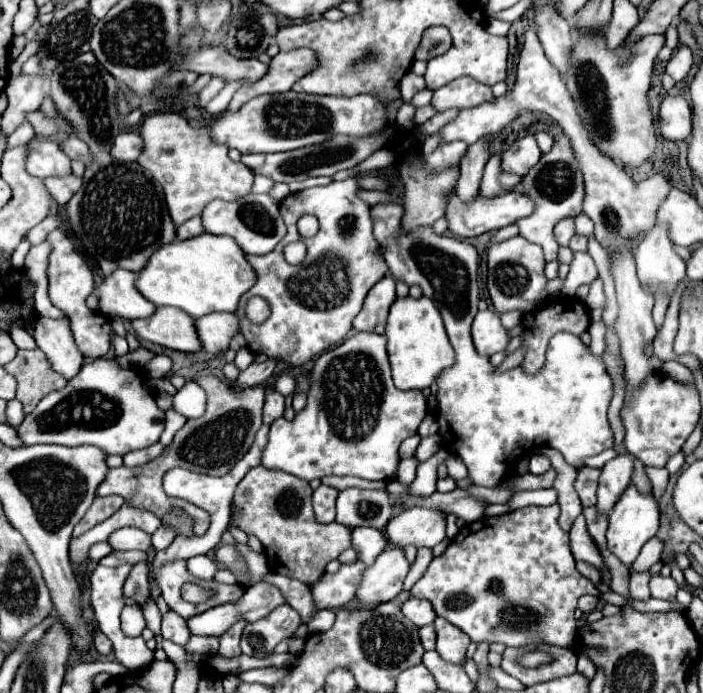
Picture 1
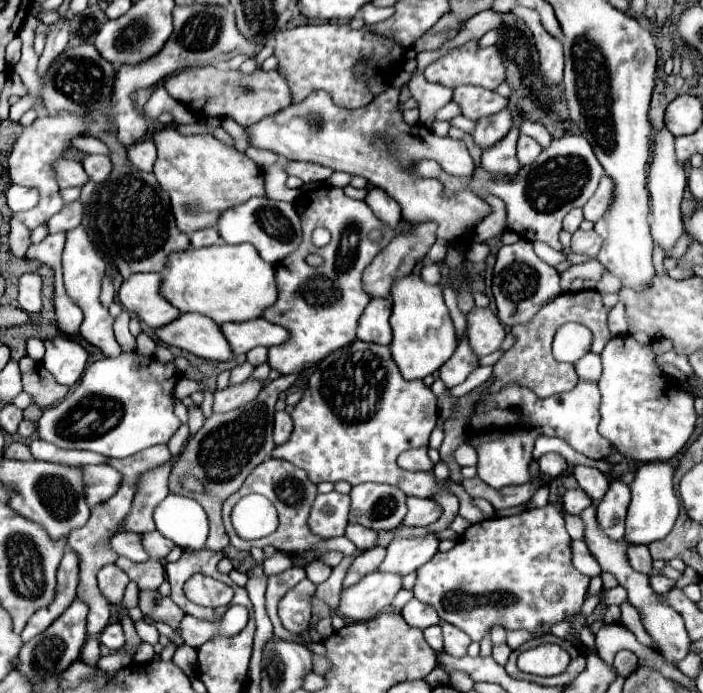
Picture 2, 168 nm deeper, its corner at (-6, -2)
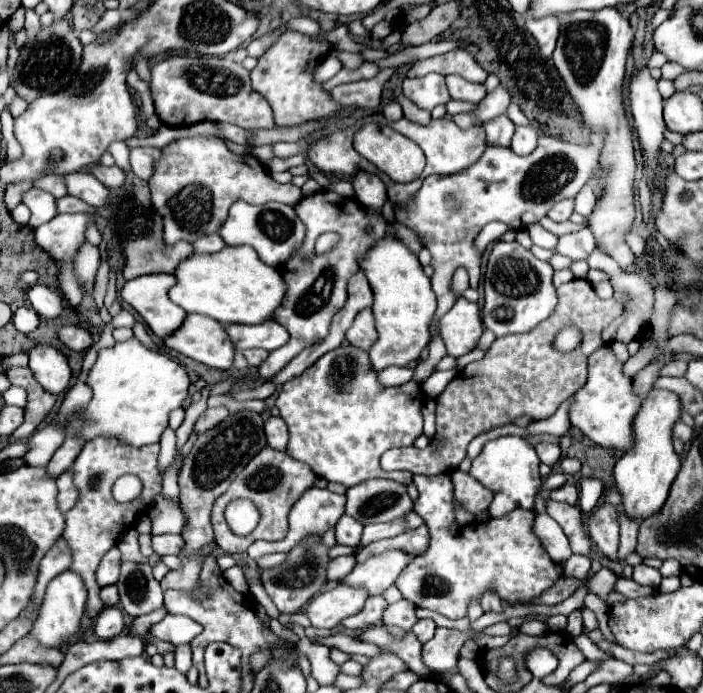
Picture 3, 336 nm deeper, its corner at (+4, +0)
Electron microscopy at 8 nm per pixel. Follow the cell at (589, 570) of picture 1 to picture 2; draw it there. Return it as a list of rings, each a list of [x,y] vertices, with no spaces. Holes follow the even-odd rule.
[[[575,540],[575,542],[571,542],[571,548],[573,548],[573,566],[581,572],[581,574],[585,574],[585,576],[589,576],[589,578],[593,578],[593,576],[599,576],[599,564],[597,564],[597,560],[589,554],[589,548],[585,546],[585,542],[583,540]]]

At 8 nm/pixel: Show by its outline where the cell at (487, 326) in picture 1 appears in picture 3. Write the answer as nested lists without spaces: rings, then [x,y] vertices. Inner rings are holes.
[[[463,296],[457,298],[453,308],[439,320],[439,334],[449,356],[459,358],[471,352],[483,334],[479,306]]]

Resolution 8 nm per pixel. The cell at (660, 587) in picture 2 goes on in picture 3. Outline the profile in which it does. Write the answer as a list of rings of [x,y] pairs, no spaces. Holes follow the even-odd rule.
[[[637,564],[633,566],[633,580],[637,578],[639,584],[643,586],[659,586],[661,582],[661,574],[657,568],[649,568],[645,564]]]

